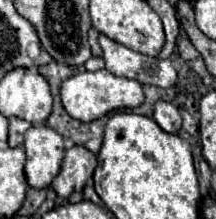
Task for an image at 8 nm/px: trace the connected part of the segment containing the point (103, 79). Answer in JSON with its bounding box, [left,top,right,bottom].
[61,70,145,122]

